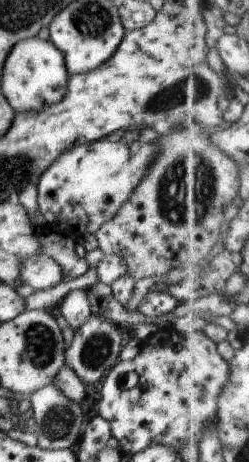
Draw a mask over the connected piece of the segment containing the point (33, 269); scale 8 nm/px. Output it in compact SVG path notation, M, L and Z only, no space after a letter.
M44 254L25 258L19 266L19 276L23 284L29 284L35 291L49 290L65 280L61 266Z

